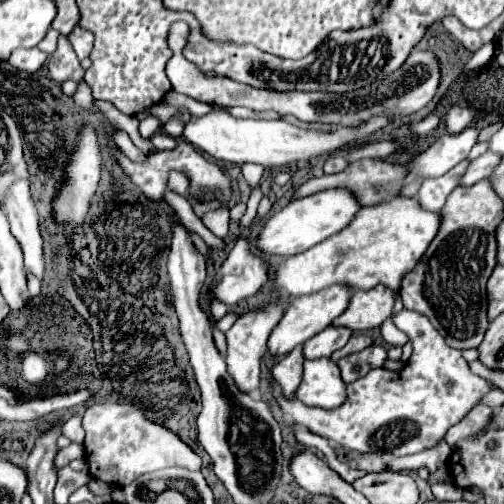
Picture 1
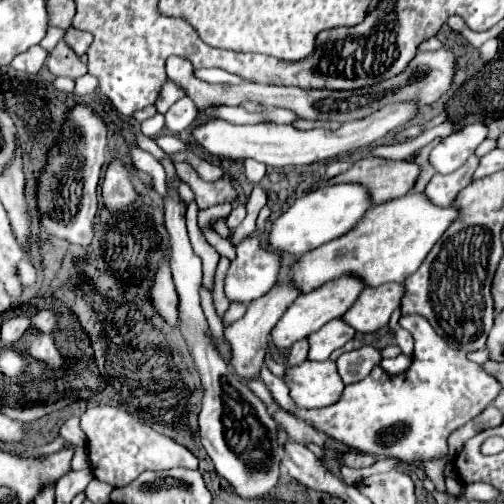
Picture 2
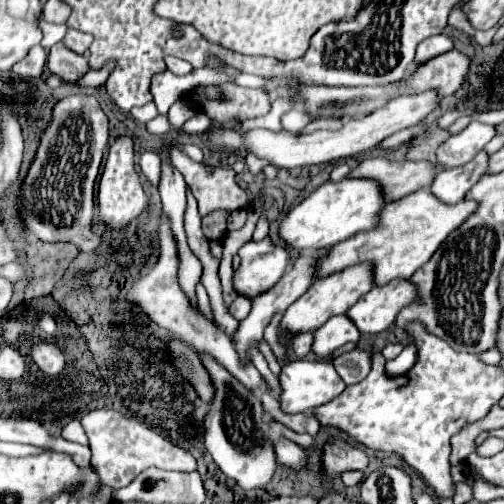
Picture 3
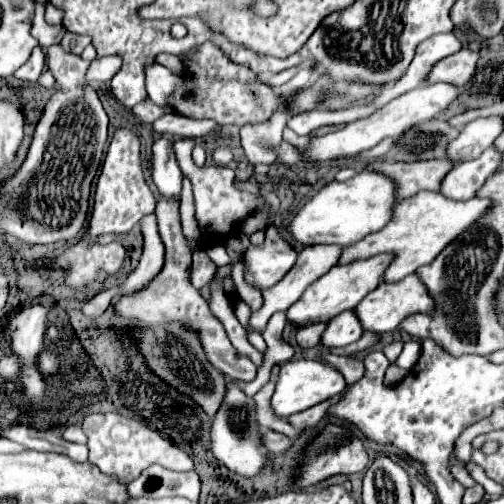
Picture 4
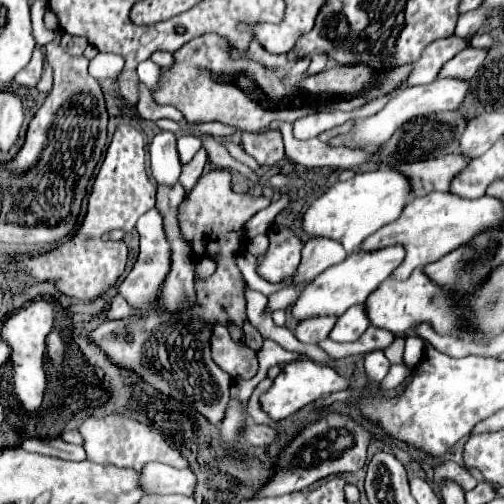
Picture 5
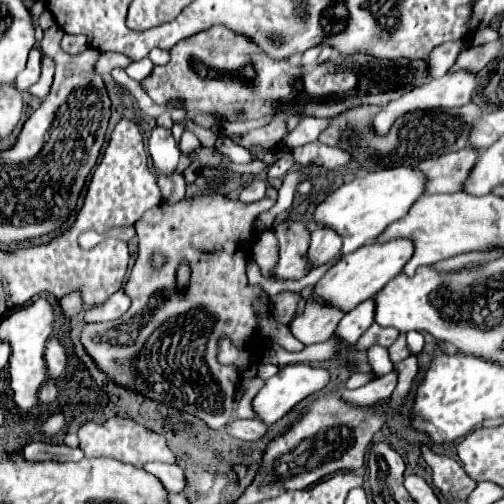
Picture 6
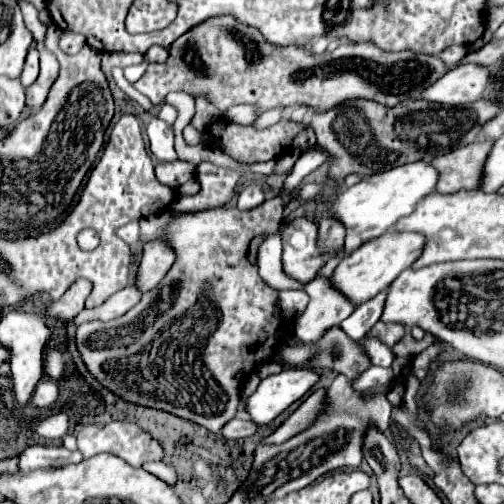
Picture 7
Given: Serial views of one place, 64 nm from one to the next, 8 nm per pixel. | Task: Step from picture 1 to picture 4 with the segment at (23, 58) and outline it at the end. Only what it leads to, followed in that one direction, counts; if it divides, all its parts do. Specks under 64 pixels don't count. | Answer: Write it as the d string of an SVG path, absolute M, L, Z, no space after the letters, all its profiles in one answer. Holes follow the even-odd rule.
M36 46L36 48L34 48L34 52L32 52L32 56L30 56L30 60L28 60L22 68L18 68L18 70L14 72L14 76L16 76L18 80L36 82L36 80L38 80L38 76L42 74L42 70L44 70L44 64L46 64L44 52L42 52L42 48L40 48L40 46Z

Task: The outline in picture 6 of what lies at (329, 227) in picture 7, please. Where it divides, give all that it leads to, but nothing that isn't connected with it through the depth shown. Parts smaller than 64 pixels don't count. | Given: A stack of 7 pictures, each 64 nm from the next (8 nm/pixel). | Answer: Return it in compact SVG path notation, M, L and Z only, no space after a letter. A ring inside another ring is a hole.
M318 226L312 232L312 242L310 242L310 250L308 250L308 258L314 266L326 264L334 258L340 256L340 248L342 248L342 238L338 232L334 232L328 226Z

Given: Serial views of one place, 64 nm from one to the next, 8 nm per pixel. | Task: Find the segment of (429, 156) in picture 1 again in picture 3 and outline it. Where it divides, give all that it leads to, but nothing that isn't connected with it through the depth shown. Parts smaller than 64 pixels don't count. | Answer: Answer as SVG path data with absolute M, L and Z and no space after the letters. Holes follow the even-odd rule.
M470 122L460 134L450 136L440 148L438 148L438 164L442 168L452 168L466 164L472 160L492 138L496 136L496 126L482 124L482 122Z

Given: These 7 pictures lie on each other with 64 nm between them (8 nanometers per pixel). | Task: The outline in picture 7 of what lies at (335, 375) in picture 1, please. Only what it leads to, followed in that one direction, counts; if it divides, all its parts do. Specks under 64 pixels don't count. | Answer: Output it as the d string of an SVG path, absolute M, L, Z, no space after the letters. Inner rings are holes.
M284 368L280 374L266 376L258 390L246 400L246 412L258 426L272 422L292 402L302 398L320 376L310 368Z

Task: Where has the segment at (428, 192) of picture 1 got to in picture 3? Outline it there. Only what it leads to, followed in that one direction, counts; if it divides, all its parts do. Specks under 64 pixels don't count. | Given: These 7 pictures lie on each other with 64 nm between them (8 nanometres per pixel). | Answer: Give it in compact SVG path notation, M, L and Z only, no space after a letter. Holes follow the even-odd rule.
M480 152L480 154L476 154L476 158L472 158L464 166L438 172L436 180L430 186L430 192L436 198L444 200L446 204L456 204L456 202L464 200L466 194L470 192L470 188L474 184L478 184L478 180L486 174L488 162L490 162L490 154Z

